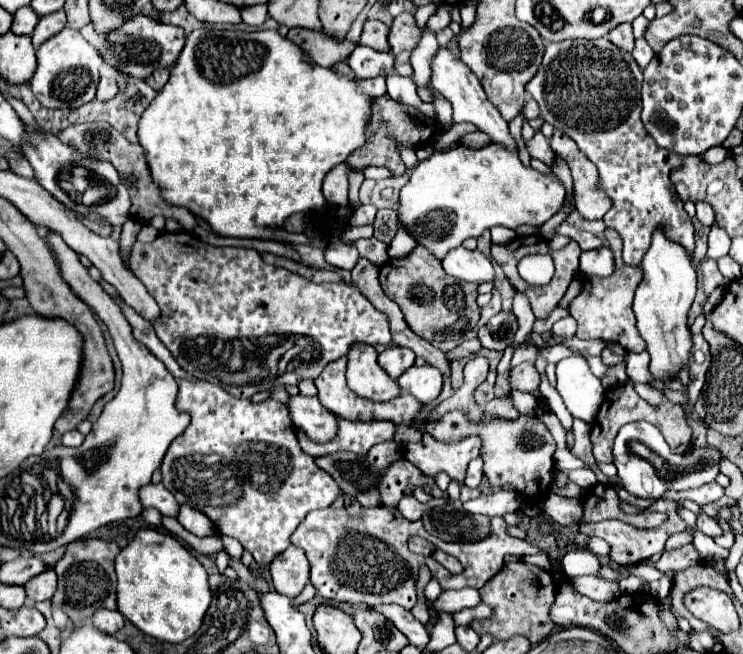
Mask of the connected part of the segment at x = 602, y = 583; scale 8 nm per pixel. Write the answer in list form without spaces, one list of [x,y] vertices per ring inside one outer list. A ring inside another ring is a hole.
[[[573,577],[567,581],[577,593],[591,597],[595,601],[615,601],[615,597],[621,595],[617,583],[601,579],[601,577]]]

